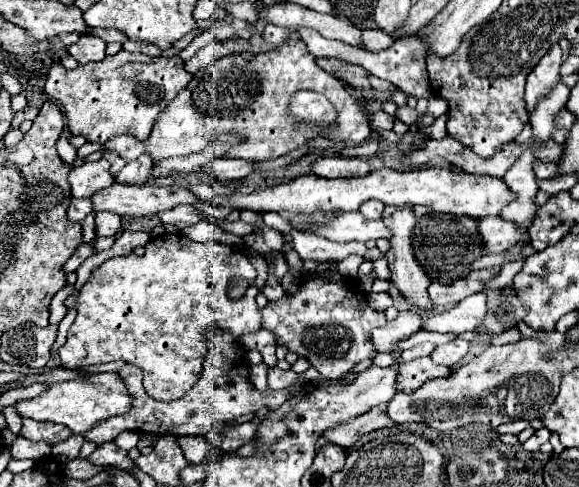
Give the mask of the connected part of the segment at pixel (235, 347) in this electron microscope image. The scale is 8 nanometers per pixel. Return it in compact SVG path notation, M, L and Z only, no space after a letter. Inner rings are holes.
M215 329L207 333L207 355L203 361L203 373L199 375L199 381L185 393L183 397L175 401L157 401L147 395L143 387L143 371L135 365L125 365L119 375L127 381L127 389L131 389L131 397L135 397L135 409L127 413L127 417L111 417L111 421L103 421L103 425L95 425L87 437L95 443L107 443L113 441L121 431L143 431L143 433L159 433L159 437L173 435L207 435L209 431L229 431L235 427L235 419L245 413L255 413L263 405L269 405L271 409L281 407L281 403L287 401L293 387L287 387L283 391L271 391L259 393L253 383L249 381L249 363L247 357L237 341L223 341Z

